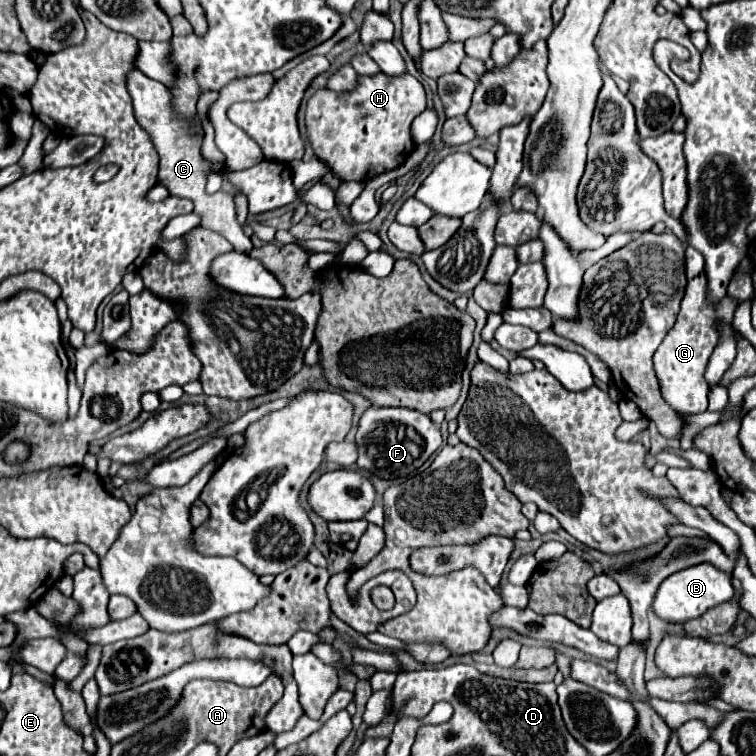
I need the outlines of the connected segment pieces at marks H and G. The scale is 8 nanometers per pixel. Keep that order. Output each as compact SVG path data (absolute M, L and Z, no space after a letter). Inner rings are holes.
M379 72L379 76L357 76L357 86L353 90L335 92L329 88L319 88L309 98L305 108L305 126L311 148L315 156L325 162L341 180L357 180L367 182L383 172L389 172L405 162L409 152L413 150L413 140L409 134L409 126L417 114L425 110L425 90L419 80L411 74L389 76Z
M695 248L685 250L685 274L687 274L687 288L681 300L681 310L677 314L673 328L667 332L665 340L657 348L653 356L653 364L655 364L655 374L659 380L663 400L667 400L667 404L681 414L697 414L707 410L709 388L705 384L703 372L719 338L719 334L715 332L715 324L719 320L731 322L737 304L727 296L717 306L707 304L707 296L705 296L707 278L703 270L703 256Z

